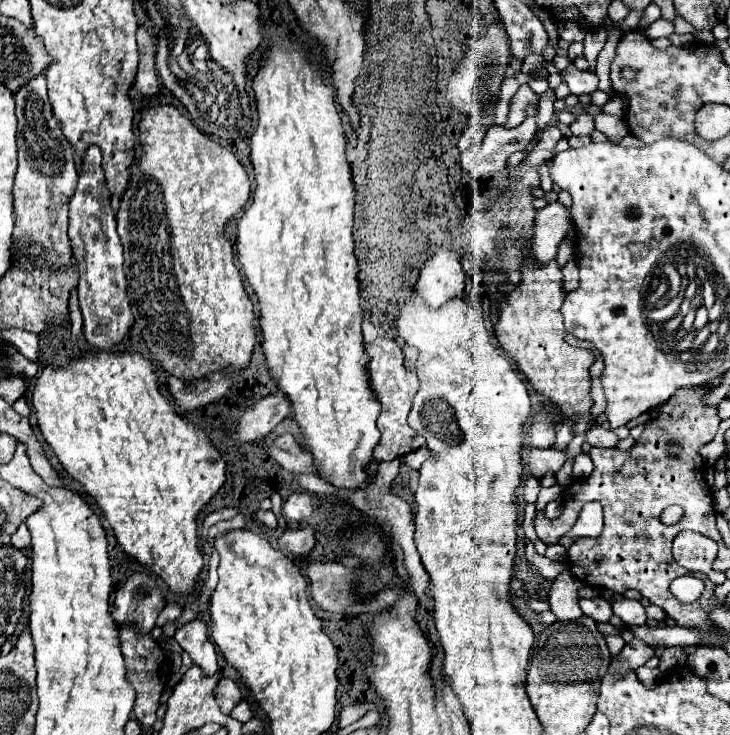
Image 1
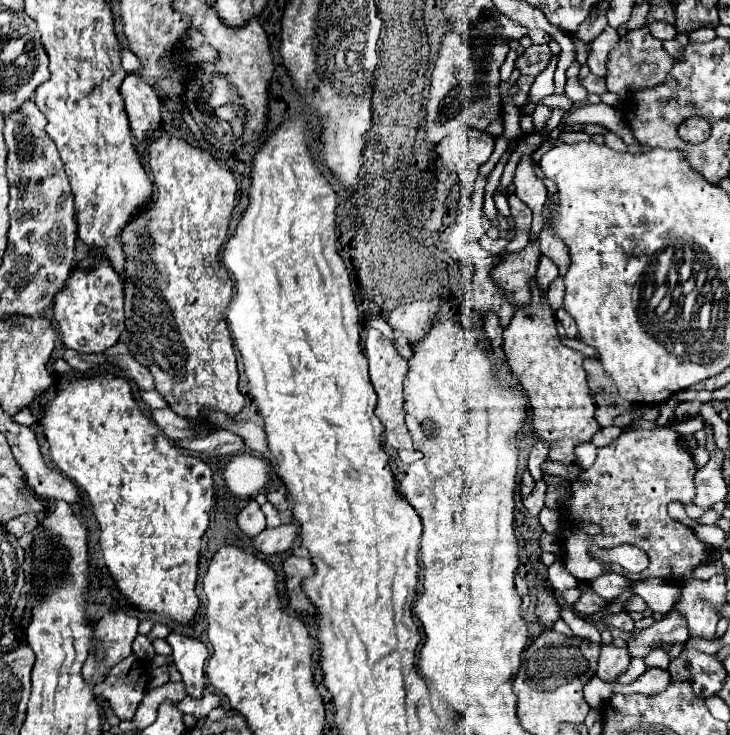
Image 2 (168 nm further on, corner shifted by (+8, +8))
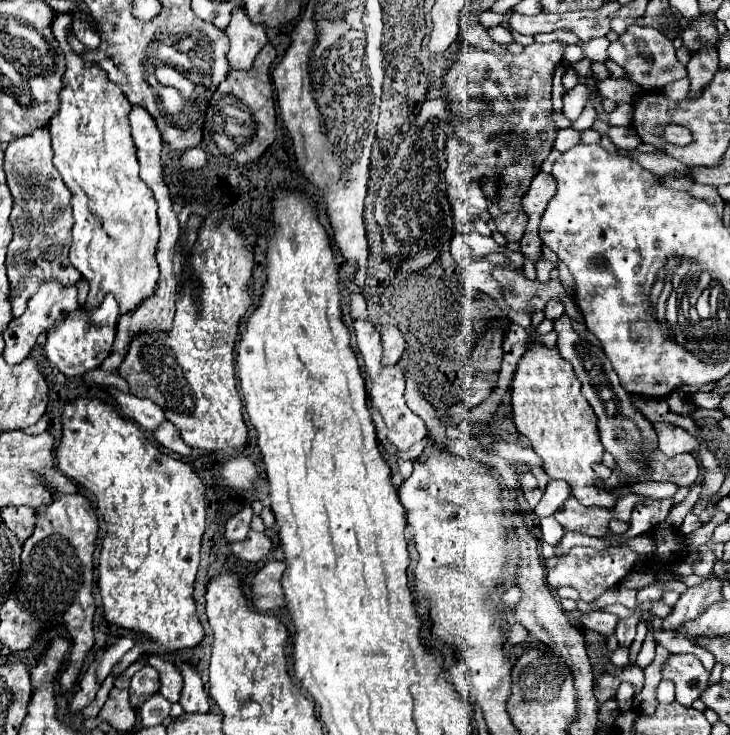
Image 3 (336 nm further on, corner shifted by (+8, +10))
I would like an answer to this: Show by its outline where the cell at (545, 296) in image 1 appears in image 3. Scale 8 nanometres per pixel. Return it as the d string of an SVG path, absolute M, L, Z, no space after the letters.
M538 342L530 344L520 358L512 382L512 420L518 434L526 436L534 452L542 460L542 468L552 480L564 480L582 506L614 508L618 496L610 490L596 486L600 480L594 464L602 462L604 446L600 442L596 414L588 400L582 396L582 384L576 378L572 364L556 354L556 348L546 348Z

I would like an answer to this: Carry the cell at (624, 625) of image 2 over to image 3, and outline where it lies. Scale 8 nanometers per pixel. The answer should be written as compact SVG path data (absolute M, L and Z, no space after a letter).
M596 610L596 612L588 612L582 616L582 626L592 630L592 632L598 632L602 636L610 636L614 634L614 628L616 628L616 622L618 618L614 614L608 614L604 610Z

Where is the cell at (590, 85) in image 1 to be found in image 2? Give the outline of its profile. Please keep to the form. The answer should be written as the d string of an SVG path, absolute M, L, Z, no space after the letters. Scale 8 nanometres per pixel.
M588 74L586 78L578 78L578 80L580 80L580 84L582 84L588 92L592 92L592 94L602 94L602 92L606 92L606 88L604 88L604 78L600 78L600 76Z

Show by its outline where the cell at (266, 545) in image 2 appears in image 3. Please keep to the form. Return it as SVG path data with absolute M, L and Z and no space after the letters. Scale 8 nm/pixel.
M248 532L248 536L240 542L230 544L230 552L246 562L258 562L272 548L272 542L266 532Z

